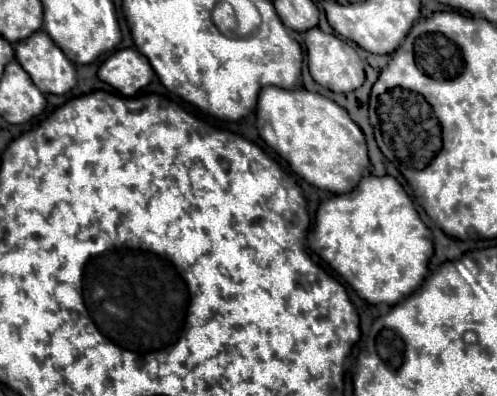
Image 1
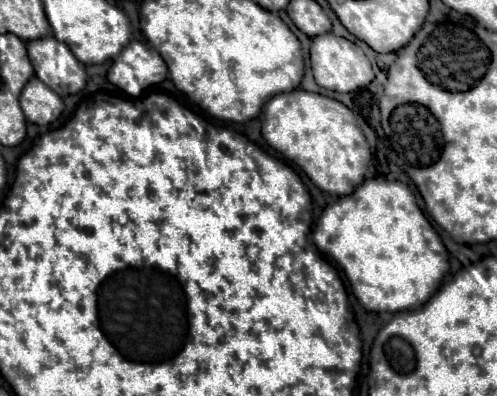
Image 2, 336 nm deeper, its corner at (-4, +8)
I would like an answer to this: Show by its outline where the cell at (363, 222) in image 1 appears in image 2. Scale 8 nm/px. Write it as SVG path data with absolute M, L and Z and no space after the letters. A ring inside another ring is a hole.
M380 178L366 180L360 184L360 188L356 188L356 192L330 204L318 220L314 244L320 252L332 256L338 262L350 280L354 296L368 312L402 312L418 308L424 304L424 300L428 300L428 296L432 296L432 292L440 288L438 284L450 266L448 250L442 244L440 254L440 238L418 208L412 190L402 182L388 182Z

